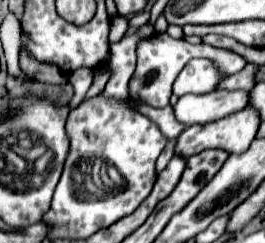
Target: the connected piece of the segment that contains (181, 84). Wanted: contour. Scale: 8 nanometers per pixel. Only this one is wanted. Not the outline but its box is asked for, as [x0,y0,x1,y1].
[174,60,222,94]

